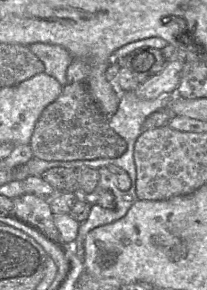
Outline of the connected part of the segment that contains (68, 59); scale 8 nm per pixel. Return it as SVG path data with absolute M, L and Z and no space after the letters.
M33 43L28 46L44 64L45 73L55 78L63 87L68 84L67 68L73 61L72 54L55 44Z

